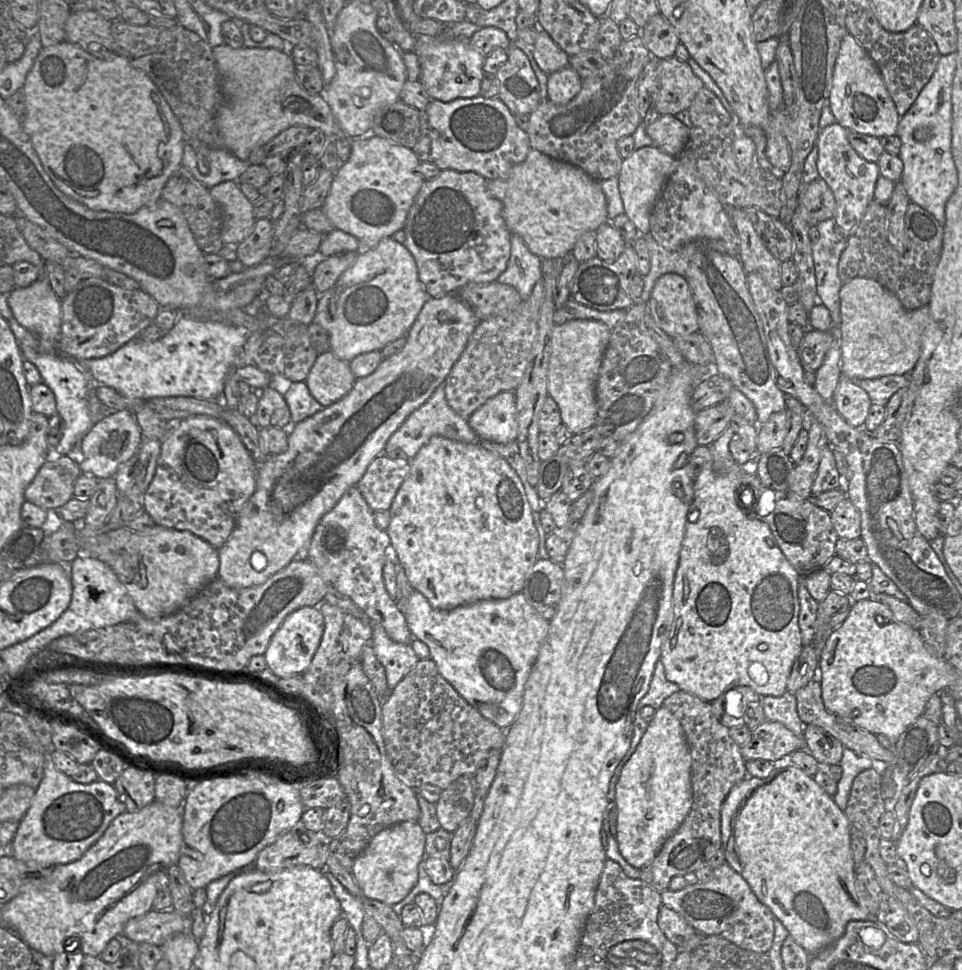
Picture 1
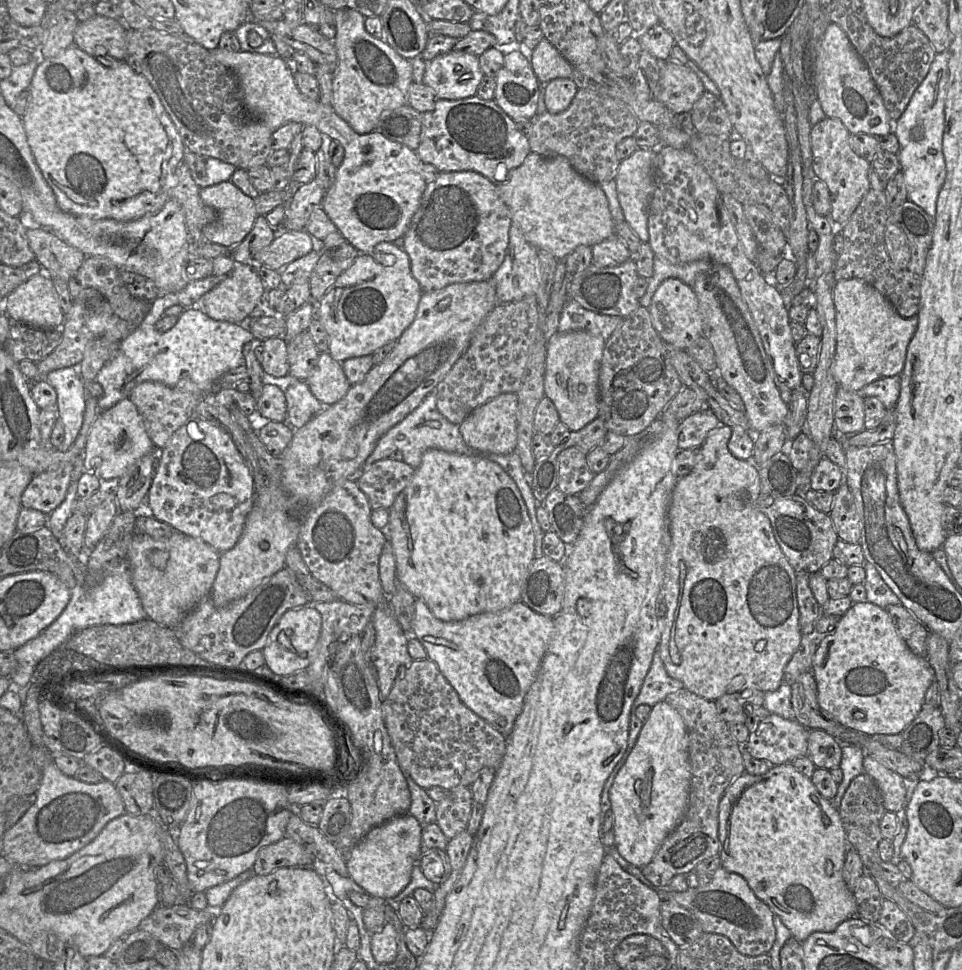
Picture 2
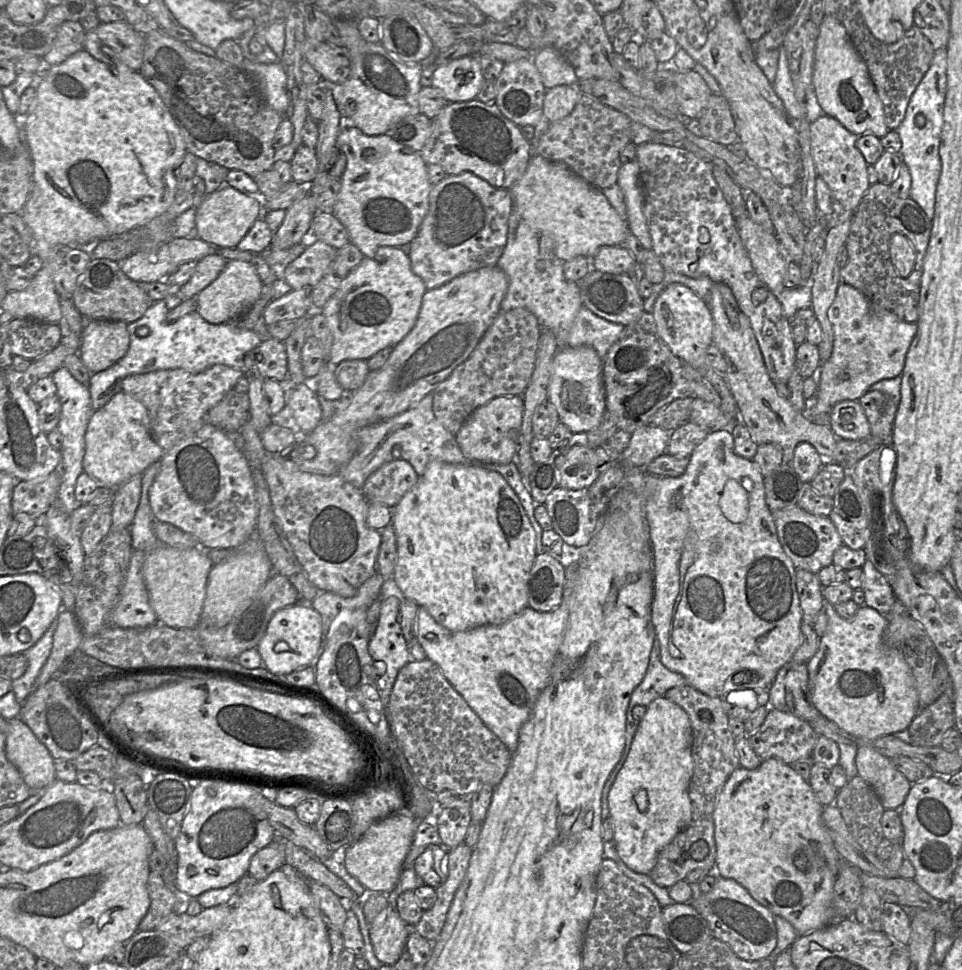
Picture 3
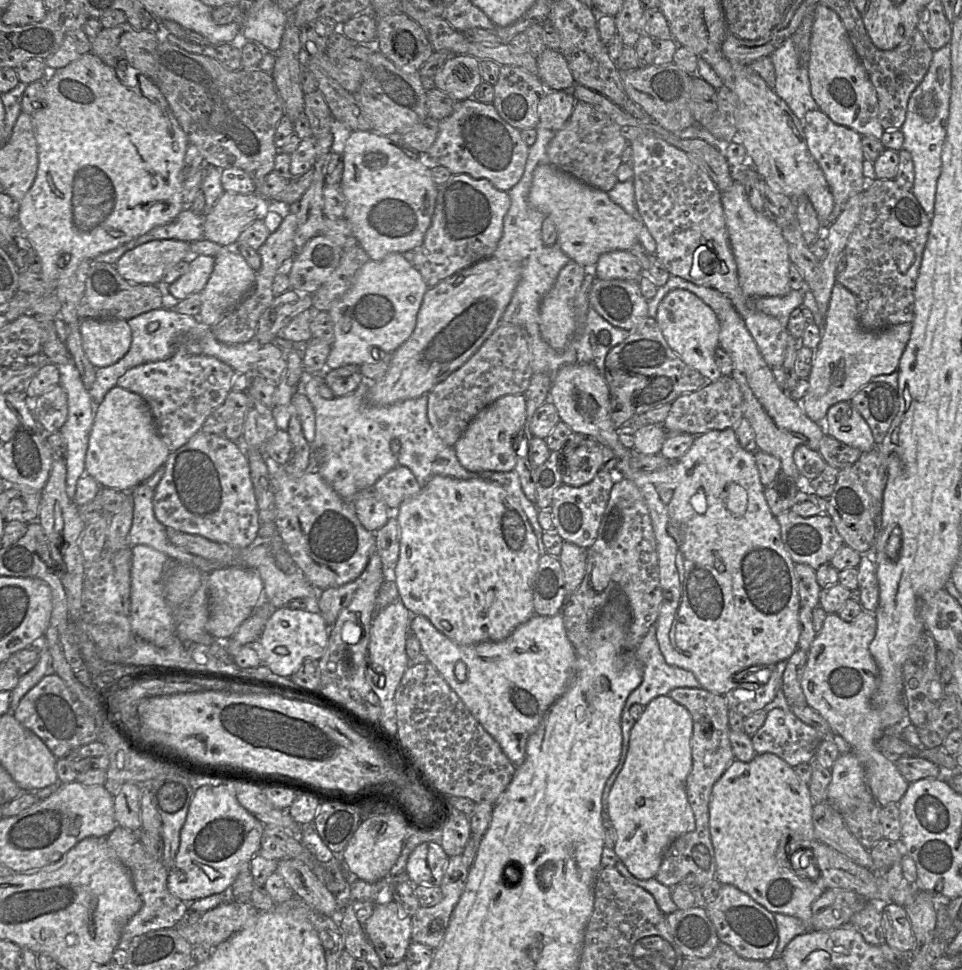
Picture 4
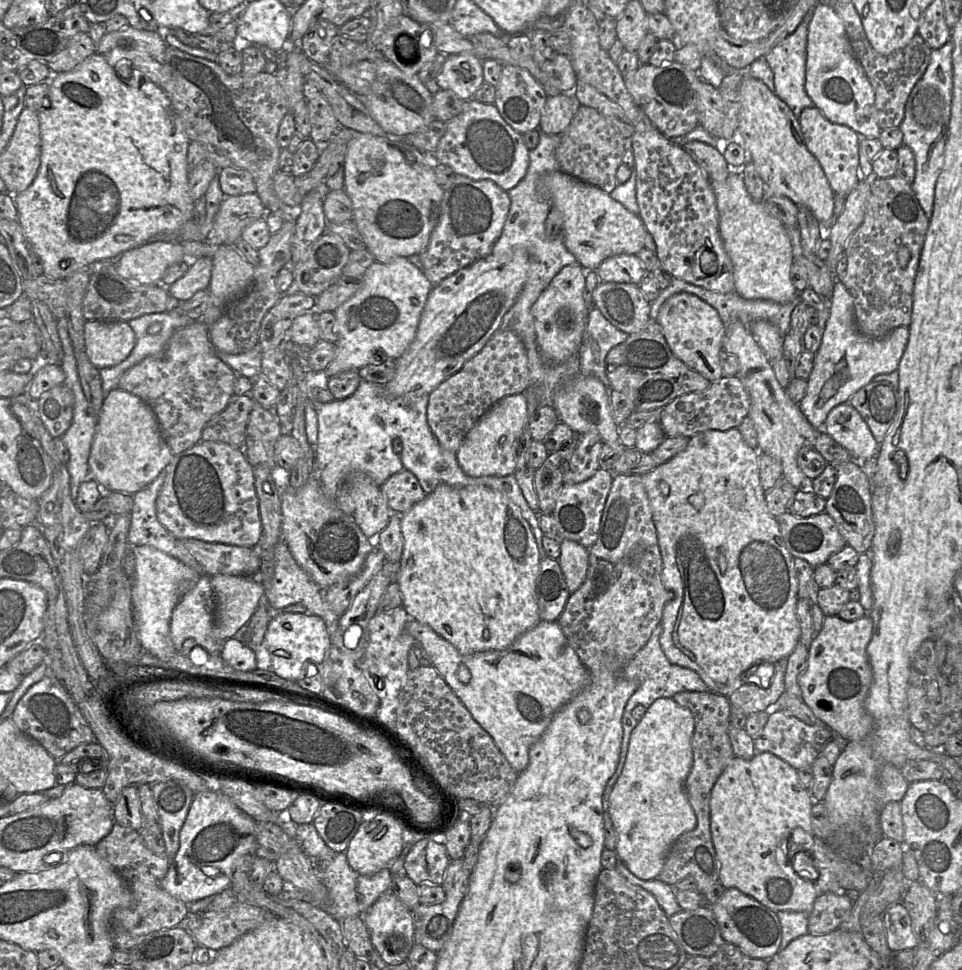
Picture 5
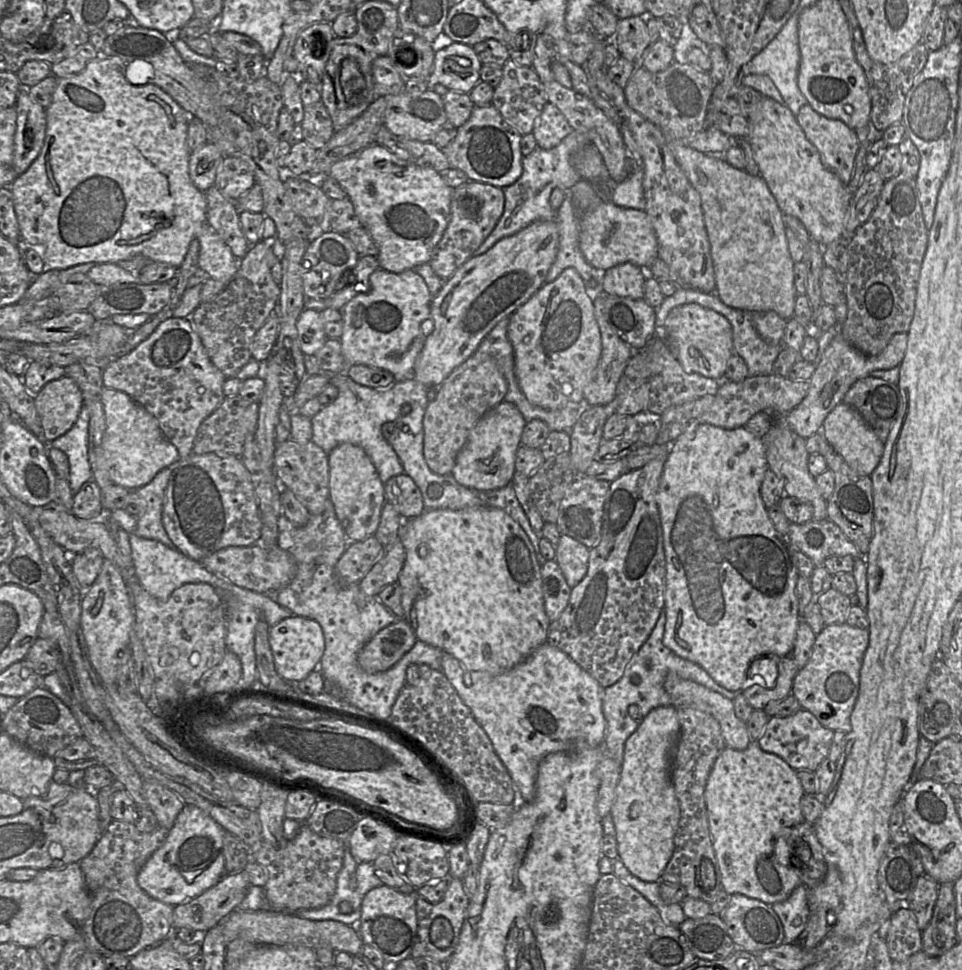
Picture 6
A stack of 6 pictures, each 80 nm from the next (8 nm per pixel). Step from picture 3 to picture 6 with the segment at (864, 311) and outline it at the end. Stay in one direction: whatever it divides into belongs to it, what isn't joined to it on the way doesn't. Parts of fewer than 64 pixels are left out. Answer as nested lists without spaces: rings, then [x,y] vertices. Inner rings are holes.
[[[846,299],[834,306],[838,323],[838,332],[826,348],[821,360],[816,364],[810,380],[810,388],[804,399],[785,415],[781,415],[789,428],[799,436],[807,439],[816,432],[820,432],[826,416],[836,405],[843,402],[843,398],[850,387],[859,379],[870,376],[874,370],[889,370],[899,366],[902,362],[908,335],[905,332],[896,333],[890,339],[886,348],[876,356],[866,356],[854,349],[841,335],[840,326],[847,316]]]

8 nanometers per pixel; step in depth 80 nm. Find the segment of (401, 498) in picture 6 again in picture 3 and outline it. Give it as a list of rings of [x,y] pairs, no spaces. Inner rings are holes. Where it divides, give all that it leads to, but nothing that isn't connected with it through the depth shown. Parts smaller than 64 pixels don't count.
[[[394,459],[372,472],[361,490],[369,503],[393,509],[417,481],[418,475],[409,462]]]

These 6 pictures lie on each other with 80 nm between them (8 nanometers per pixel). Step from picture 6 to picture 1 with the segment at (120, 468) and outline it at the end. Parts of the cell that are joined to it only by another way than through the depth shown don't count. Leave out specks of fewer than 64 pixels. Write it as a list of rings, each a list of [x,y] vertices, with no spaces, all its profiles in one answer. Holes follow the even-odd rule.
[[[117,411],[95,423],[80,441],[80,455],[76,457],[82,473],[98,479],[114,478],[118,468],[138,451],[143,436],[134,412]]]

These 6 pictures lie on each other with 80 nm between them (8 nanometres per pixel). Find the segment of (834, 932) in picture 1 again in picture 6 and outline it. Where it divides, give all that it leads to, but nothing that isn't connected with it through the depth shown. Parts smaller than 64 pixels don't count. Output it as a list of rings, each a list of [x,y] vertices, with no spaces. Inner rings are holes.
[[[751,740],[748,747],[744,750],[736,750],[726,747],[719,754],[707,780],[705,788],[705,801],[713,849],[721,874],[721,884],[727,894],[731,895],[739,893],[749,898],[760,900],[768,905],[772,905],[776,902],[785,900],[797,886],[803,884],[797,867],[799,865],[799,861],[793,854],[794,842],[791,838],[791,827],[806,821],[800,806],[800,800],[804,794],[805,791],[798,778],[797,771],[780,756],[764,751],[759,746],[757,740]]]

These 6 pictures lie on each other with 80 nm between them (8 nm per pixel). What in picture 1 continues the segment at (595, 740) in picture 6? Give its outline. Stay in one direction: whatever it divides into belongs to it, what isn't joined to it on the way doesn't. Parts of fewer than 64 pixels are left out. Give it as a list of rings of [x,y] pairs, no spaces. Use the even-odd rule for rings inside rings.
[[[414,589],[407,600],[407,603],[404,605],[404,615],[413,638],[420,639],[428,646],[430,658],[436,663],[440,674],[484,718],[490,720],[499,728],[507,730],[513,724],[522,708],[525,683],[532,665],[538,656],[539,650],[548,635],[549,621],[544,619],[533,607],[529,605],[522,592],[516,593],[506,599],[479,600],[473,603],[457,606],[453,609],[439,610],[433,608],[426,597],[421,592]]]

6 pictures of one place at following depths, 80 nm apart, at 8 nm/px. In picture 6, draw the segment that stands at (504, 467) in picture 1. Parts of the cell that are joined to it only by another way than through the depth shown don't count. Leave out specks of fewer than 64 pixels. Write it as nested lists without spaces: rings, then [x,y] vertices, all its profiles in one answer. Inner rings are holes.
[[[483,506],[456,511],[443,509],[424,511],[415,518],[403,520],[399,528],[399,538],[405,550],[405,561],[397,579],[397,584],[401,590],[402,619],[413,630],[418,641],[452,655],[466,671],[482,671],[491,675],[500,675],[509,671],[547,642],[551,621],[544,606],[541,566],[529,537],[506,512],[498,508]]]

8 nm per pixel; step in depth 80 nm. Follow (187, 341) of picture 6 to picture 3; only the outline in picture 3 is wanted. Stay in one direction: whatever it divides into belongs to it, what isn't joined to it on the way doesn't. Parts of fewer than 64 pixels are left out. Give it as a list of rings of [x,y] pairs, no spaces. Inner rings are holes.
[[[217,364],[198,374],[183,369],[157,370],[127,376],[122,391],[139,400],[147,409],[156,443],[165,451],[189,437],[205,423],[205,415],[234,388],[244,376],[242,370]]]

